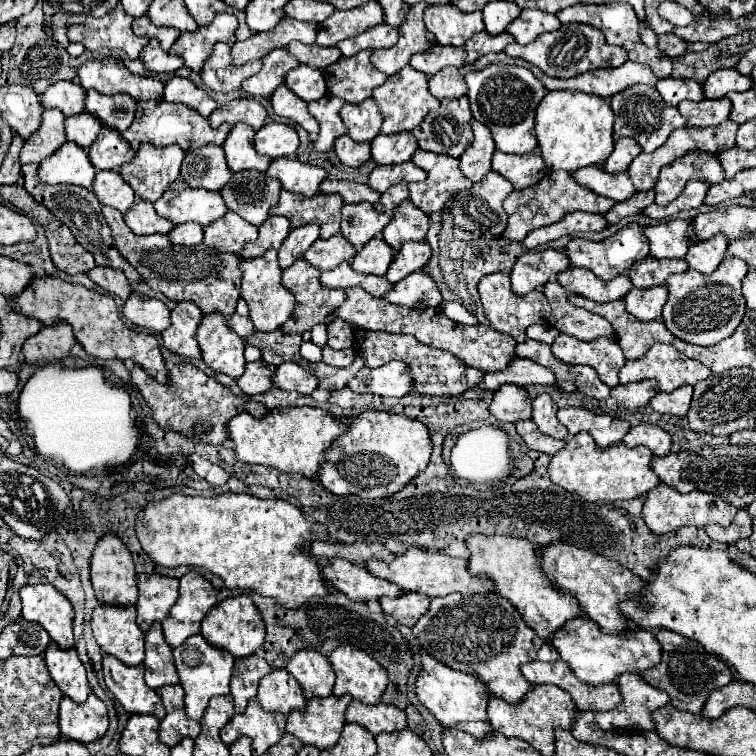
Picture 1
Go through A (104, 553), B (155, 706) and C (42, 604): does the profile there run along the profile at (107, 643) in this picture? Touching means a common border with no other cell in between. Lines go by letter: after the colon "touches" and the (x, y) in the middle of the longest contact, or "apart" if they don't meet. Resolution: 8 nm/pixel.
A: touches (117, 605)
B: touches (122, 661)
C: apart

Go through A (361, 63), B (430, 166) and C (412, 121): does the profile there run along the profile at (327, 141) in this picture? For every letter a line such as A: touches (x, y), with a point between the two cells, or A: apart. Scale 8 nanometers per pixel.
A: touches (337, 97)
B: apart
C: apart

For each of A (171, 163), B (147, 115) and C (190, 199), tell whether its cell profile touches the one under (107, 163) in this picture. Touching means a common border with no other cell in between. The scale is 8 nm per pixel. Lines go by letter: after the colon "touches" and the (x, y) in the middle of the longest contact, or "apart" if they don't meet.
A: touches (129, 161)
B: touches (127, 141)
C: apart

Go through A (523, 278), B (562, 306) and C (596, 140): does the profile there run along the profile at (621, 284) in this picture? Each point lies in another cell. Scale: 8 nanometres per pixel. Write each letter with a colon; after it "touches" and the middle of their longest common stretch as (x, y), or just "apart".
A: touches (562, 271)
B: touches (561, 285)
C: apart

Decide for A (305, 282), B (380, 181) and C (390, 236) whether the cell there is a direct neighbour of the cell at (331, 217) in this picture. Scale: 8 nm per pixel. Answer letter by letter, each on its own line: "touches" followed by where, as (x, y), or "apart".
A: apart
B: apart
C: apart

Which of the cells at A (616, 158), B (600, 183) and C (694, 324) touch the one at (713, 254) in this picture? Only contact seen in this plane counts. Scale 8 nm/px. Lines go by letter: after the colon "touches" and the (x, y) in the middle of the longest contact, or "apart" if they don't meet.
A: apart
B: apart
C: touches (711, 271)

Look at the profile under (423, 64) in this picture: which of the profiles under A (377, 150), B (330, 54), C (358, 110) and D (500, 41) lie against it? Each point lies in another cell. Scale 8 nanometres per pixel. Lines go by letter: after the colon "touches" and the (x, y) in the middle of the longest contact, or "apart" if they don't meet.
A: apart
B: apart
C: apart
D: touches (465, 54)

